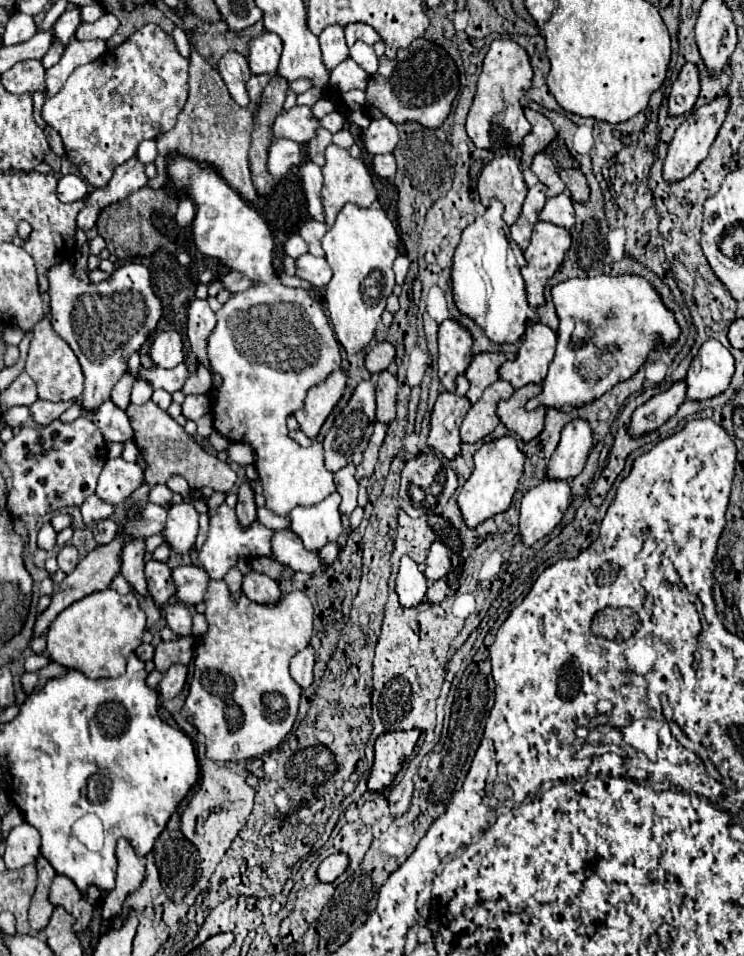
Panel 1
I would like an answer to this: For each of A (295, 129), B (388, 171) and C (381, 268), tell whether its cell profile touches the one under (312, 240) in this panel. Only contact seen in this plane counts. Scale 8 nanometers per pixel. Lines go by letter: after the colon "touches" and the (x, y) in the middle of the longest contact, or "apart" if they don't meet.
A: apart
B: apart
C: touches (321, 244)

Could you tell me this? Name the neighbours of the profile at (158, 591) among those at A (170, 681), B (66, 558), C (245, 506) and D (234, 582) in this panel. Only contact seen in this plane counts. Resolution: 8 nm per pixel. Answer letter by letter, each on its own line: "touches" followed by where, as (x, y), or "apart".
A: apart
B: apart
C: apart
D: apart

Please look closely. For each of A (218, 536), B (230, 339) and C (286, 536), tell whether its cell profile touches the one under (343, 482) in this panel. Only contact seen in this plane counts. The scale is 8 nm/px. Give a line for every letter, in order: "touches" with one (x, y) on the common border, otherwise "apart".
A: apart
B: touches (333, 482)
C: apart

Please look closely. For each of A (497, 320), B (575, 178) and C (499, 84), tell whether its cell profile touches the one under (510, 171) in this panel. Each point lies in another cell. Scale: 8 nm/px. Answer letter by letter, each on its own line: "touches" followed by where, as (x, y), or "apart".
A: touches (503, 210)
B: apart
C: touches (505, 154)

